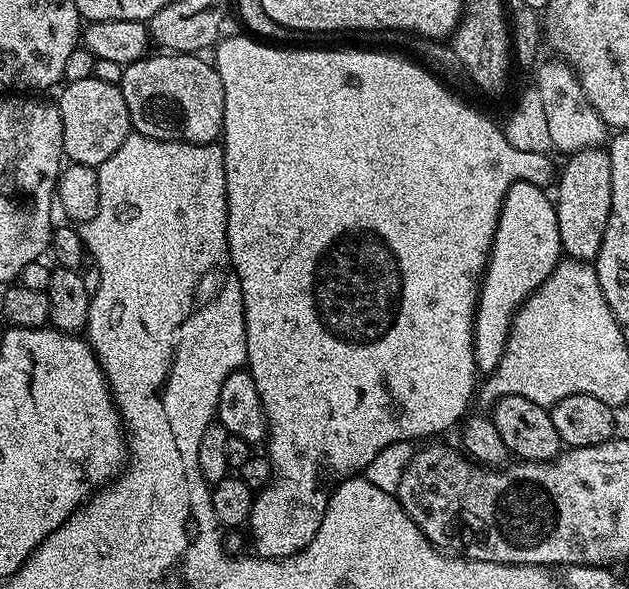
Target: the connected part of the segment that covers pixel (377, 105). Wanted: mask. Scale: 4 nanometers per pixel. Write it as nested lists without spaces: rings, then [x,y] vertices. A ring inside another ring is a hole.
[[[251,34],[243,36],[227,36],[214,45],[213,63],[217,74],[221,78],[221,86],[225,90],[225,114],[223,115],[223,130],[221,133],[221,143],[223,146],[223,165],[225,166],[225,190],[227,191],[227,249],[231,255],[231,269],[237,274],[241,282],[241,298],[243,299],[243,309],[245,310],[245,334],[247,335],[247,362],[246,367],[251,373],[251,377],[257,382],[257,394],[261,394],[261,406],[267,416],[267,438],[265,441],[265,455],[271,462],[274,472],[271,480],[264,488],[257,492],[251,511],[249,529],[249,540],[255,543],[253,549],[256,557],[264,560],[284,560],[287,556],[297,554],[317,534],[321,526],[321,518],[325,518],[327,503],[331,501],[331,493],[336,484],[341,480],[346,480],[356,474],[362,473],[377,454],[387,446],[402,440],[417,442],[421,436],[423,438],[433,438],[437,432],[447,432],[451,427],[454,429],[468,415],[467,407],[471,404],[471,396],[476,395],[477,369],[475,366],[475,302],[477,299],[477,289],[482,277],[484,268],[487,267],[487,258],[491,255],[491,243],[497,230],[497,222],[501,214],[501,206],[509,186],[515,184],[516,180],[526,180],[528,182],[544,182],[543,180],[554,181],[557,176],[557,164],[545,152],[526,152],[517,150],[505,138],[502,127],[494,124],[483,112],[478,112],[475,108],[470,108],[459,96],[454,96],[445,85],[438,79],[436,73],[427,71],[422,63],[408,58],[403,54],[396,54],[391,50],[332,50],[322,46],[315,48],[283,48],[287,46],[276,46],[271,42],[264,42]]]

